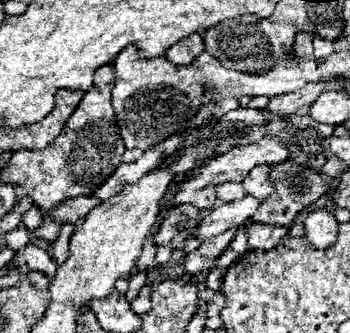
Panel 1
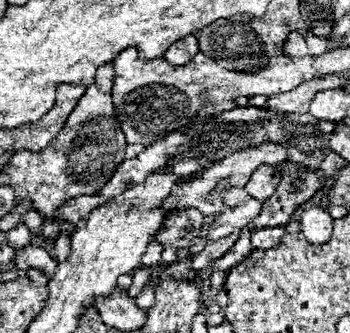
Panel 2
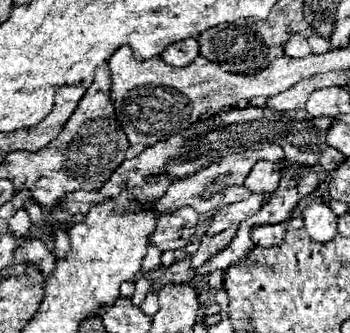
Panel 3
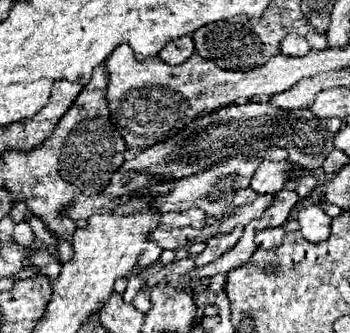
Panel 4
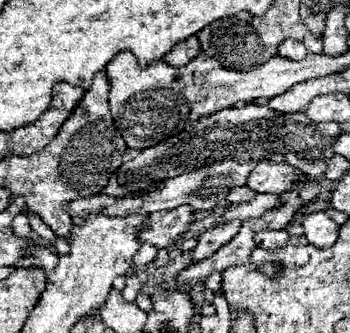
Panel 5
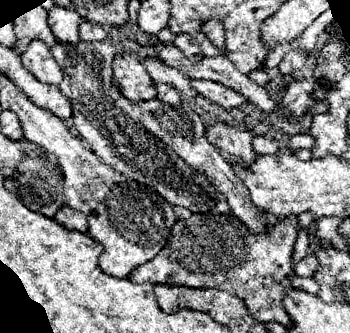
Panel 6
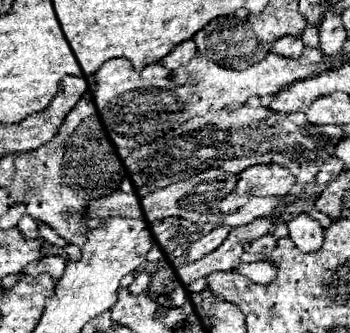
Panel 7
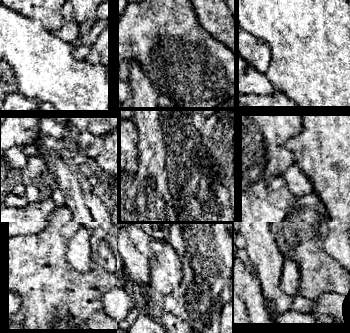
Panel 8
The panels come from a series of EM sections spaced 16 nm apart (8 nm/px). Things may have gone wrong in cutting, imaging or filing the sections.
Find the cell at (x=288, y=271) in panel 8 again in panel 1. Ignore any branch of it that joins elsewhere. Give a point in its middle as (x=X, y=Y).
(x=302, y=48)

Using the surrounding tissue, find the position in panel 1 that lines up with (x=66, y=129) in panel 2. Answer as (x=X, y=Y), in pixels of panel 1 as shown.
(x=65, y=132)

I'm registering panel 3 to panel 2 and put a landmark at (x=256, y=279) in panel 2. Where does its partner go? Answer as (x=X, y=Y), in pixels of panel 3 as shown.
(x=257, y=277)

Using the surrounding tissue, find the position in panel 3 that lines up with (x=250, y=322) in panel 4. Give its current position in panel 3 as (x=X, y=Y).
(x=251, y=321)

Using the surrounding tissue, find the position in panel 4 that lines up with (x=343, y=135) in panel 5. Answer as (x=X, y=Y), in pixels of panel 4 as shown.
(x=347, y=129)

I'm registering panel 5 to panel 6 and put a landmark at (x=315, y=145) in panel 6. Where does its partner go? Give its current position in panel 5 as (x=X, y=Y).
(x=121, y=299)

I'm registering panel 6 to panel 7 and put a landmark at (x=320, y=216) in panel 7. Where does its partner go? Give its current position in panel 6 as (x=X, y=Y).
(x=132, y=12)

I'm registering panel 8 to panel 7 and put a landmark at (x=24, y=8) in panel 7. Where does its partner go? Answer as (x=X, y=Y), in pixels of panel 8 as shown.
(x=333, y=6)

